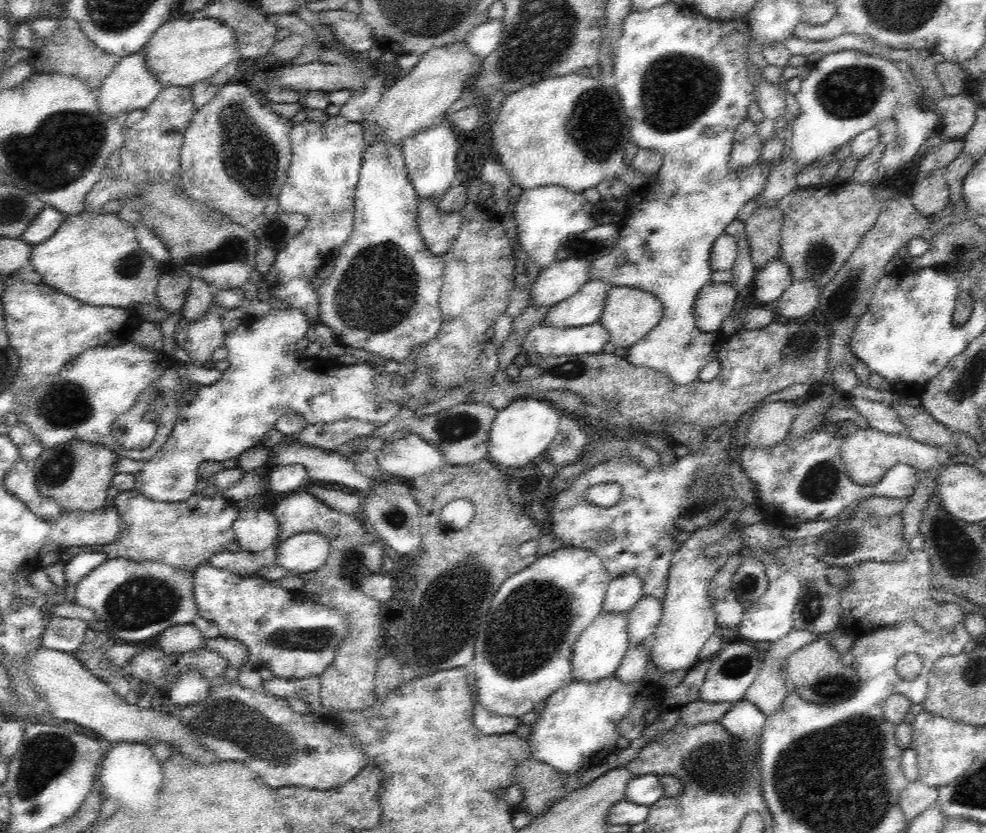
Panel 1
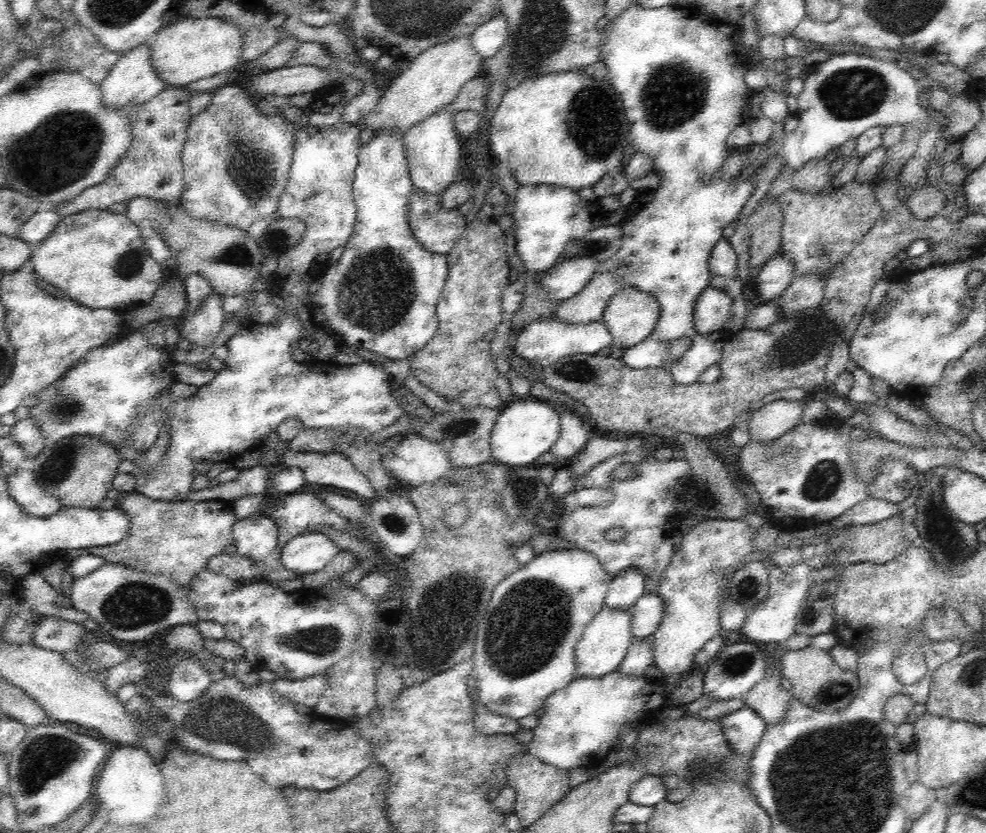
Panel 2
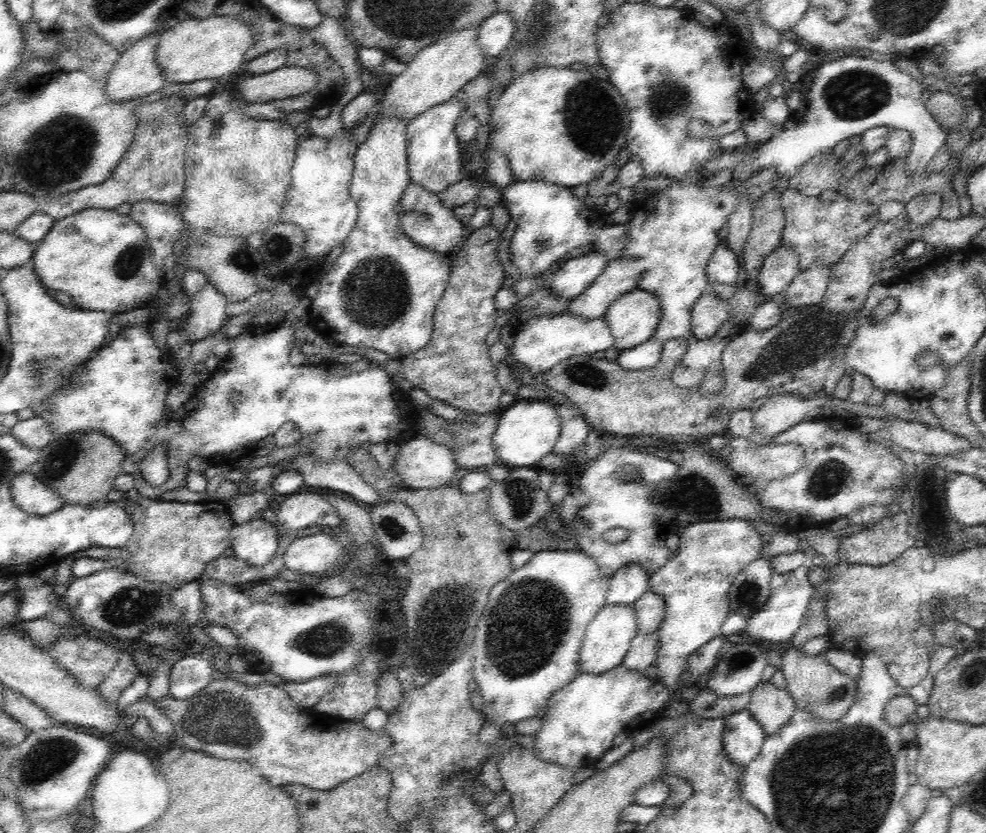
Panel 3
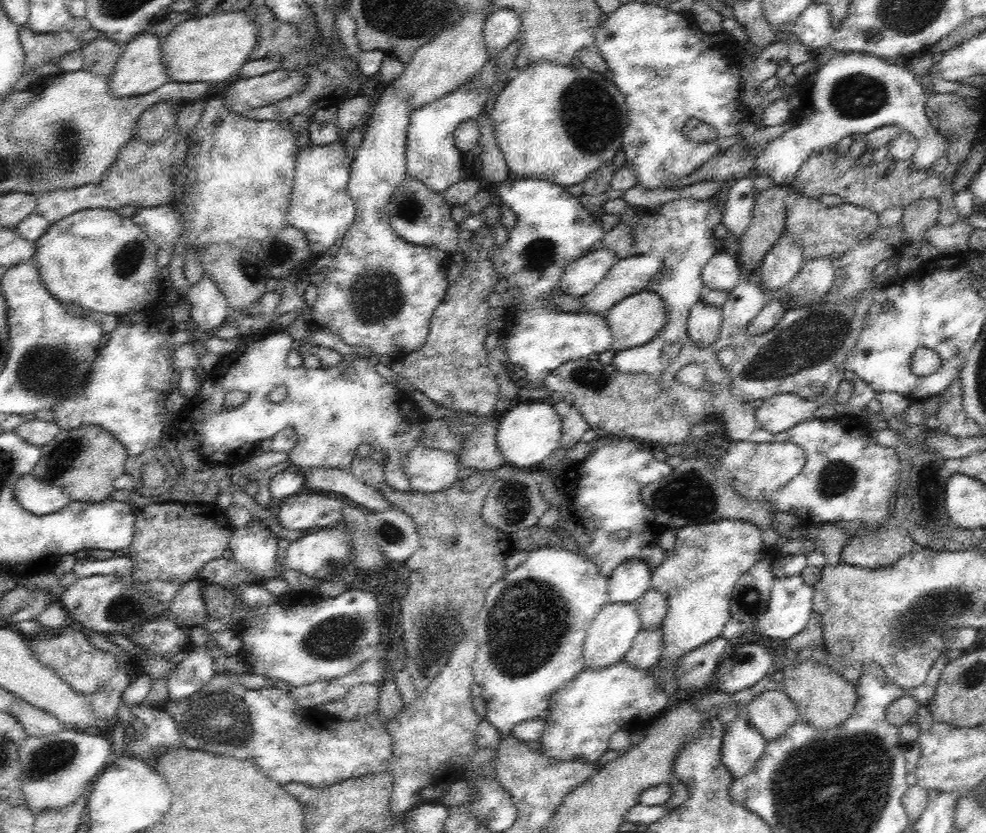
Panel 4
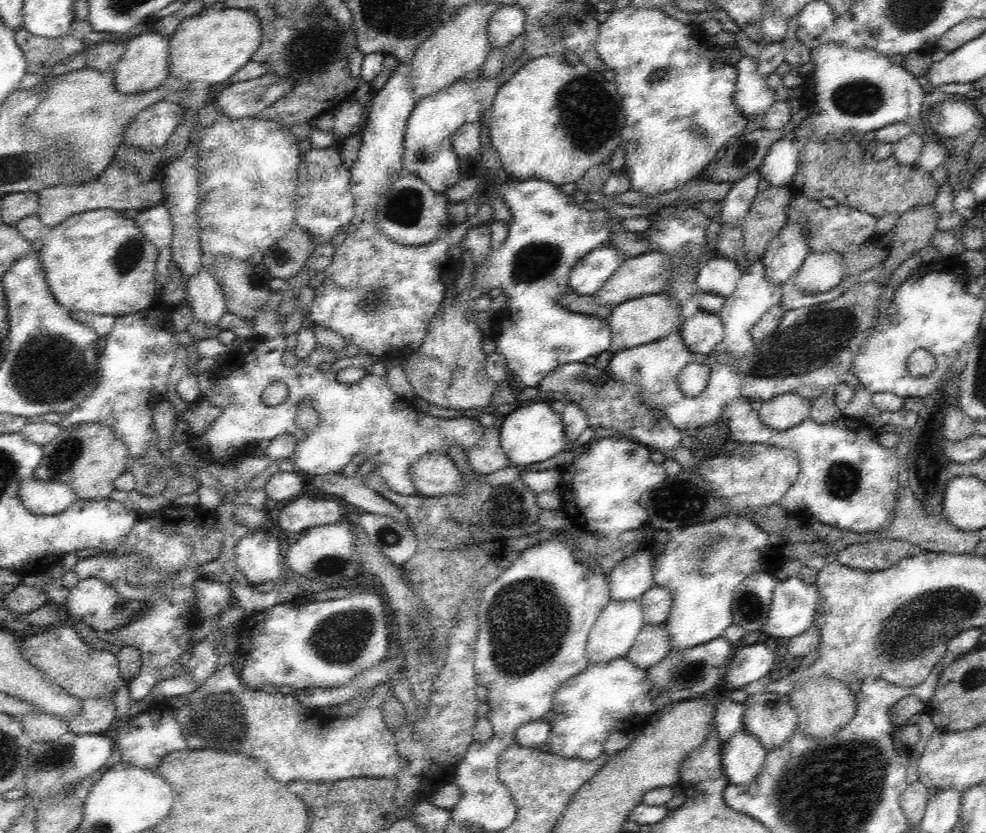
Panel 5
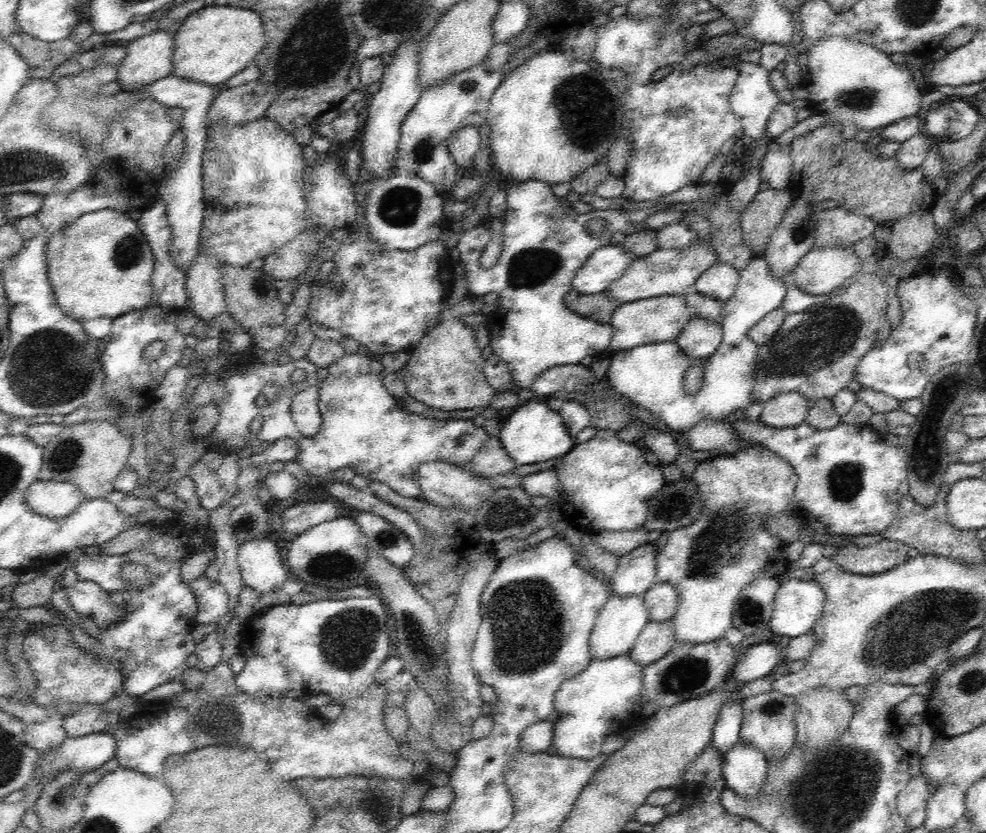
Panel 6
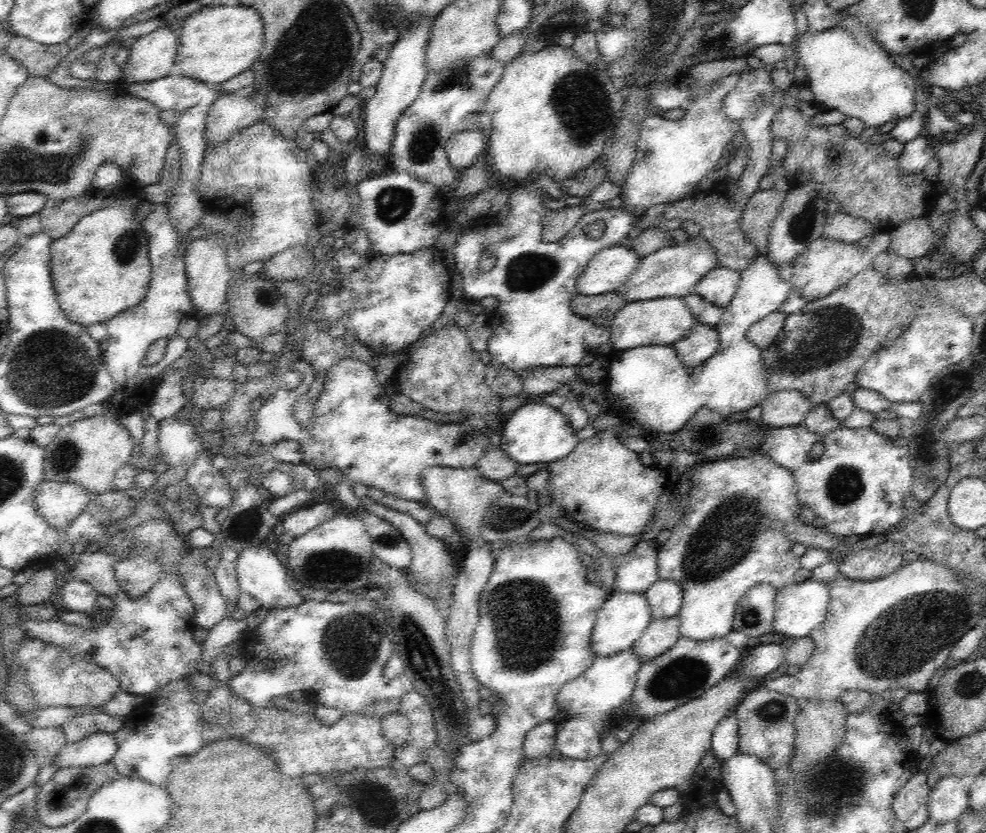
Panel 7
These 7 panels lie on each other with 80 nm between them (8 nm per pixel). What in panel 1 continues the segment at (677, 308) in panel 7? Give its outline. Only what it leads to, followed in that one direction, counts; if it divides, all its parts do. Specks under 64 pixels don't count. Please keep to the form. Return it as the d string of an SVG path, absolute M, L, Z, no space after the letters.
M611 286L599 323L608 331L609 341L616 347L630 348L644 338L664 316L664 305L651 292L629 286Z

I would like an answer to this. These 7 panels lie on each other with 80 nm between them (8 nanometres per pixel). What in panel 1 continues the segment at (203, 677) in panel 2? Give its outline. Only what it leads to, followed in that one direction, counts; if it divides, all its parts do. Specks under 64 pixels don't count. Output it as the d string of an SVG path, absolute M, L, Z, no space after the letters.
M192 670L188 674L182 674L169 690L167 703L171 706L182 707L198 704L205 699L212 688L209 681L198 672Z

